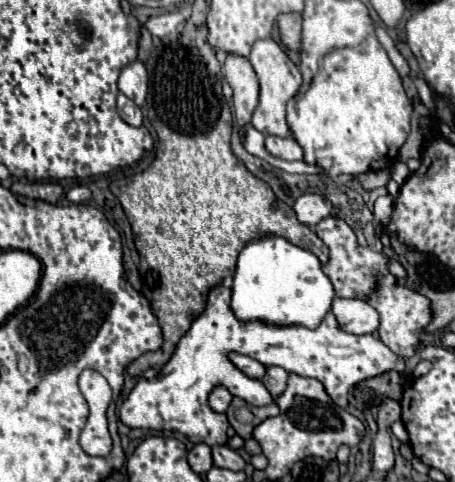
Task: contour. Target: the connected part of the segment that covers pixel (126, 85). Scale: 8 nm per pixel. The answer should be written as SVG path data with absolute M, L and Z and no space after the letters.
M134 60L120 72L118 88L122 94L126 94L130 100L134 100L136 106L144 104L146 88L148 88L148 74L140 60Z

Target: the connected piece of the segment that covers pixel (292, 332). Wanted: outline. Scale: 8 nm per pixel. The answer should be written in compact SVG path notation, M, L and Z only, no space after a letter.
M218 284L208 292L206 308L192 322L190 330L180 338L172 358L158 370L156 378L138 380L130 396L122 402L122 424L144 430L180 432L194 444L226 444L226 430L230 426L228 418L224 412L212 412L212 408L208 408L208 392L212 392L216 384L224 384L224 388L228 388L232 396L240 396L246 404L252 406L268 406L272 402L272 396L264 382L244 376L244 372L240 372L228 360L228 352L240 352L264 366L274 364L282 366L286 372L316 378L326 388L328 396L342 408L348 406L348 390L354 384L388 370L404 372L402 356L396 356L372 334L356 336L344 332L332 312L326 314L316 330L304 326L276 326L262 320L242 322L230 308L230 294L230 288L226 288L224 284Z

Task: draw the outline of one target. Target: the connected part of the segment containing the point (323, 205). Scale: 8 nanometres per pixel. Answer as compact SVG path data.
M302 194L294 202L294 212L302 224L316 224L332 214L332 204L318 194Z

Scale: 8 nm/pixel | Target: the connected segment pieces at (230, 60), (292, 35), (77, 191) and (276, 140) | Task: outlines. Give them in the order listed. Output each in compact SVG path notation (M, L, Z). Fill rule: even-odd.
M228 54L222 72L226 82L234 90L234 116L240 130L240 138L244 140L244 128L246 124L250 124L252 112L258 104L258 80L250 62L242 56Z
M280 14L278 26L282 34L282 42L288 48L300 50L300 28L302 28L302 16L300 14Z
M77 185L66 191L66 199L73 203L85 203L92 200L91 191L84 185Z
M266 136L266 150L282 160L302 160L304 152L294 138L280 138L280 136Z

